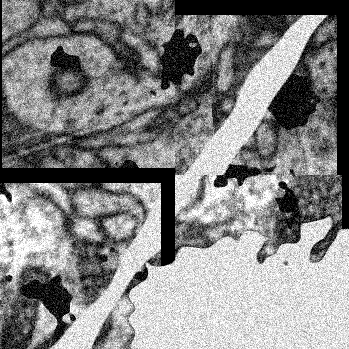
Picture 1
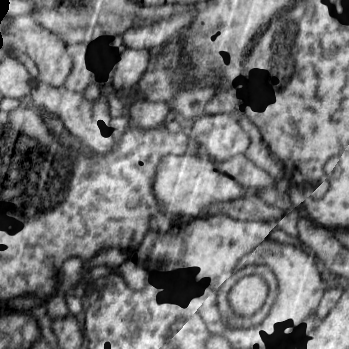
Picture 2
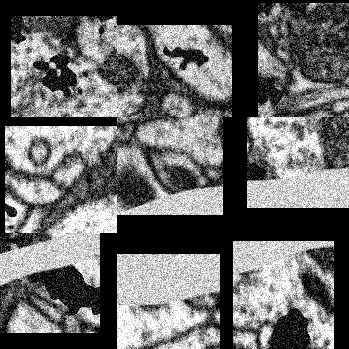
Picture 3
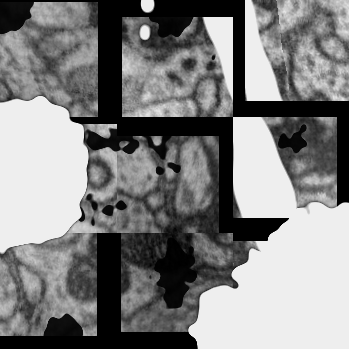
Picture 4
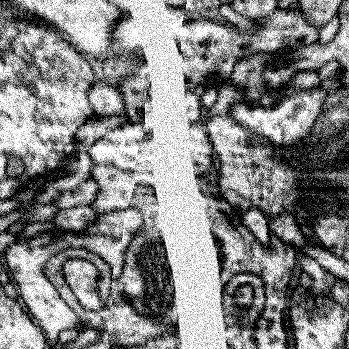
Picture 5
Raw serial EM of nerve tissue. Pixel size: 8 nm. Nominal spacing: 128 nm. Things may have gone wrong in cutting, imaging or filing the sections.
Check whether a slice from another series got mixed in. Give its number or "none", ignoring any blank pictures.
none

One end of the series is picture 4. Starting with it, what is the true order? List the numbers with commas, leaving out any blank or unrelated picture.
4, 5, 2, 1, 3

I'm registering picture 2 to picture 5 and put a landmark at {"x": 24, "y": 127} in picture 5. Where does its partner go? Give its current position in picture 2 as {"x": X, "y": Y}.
{"x": 327, "y": 124}

